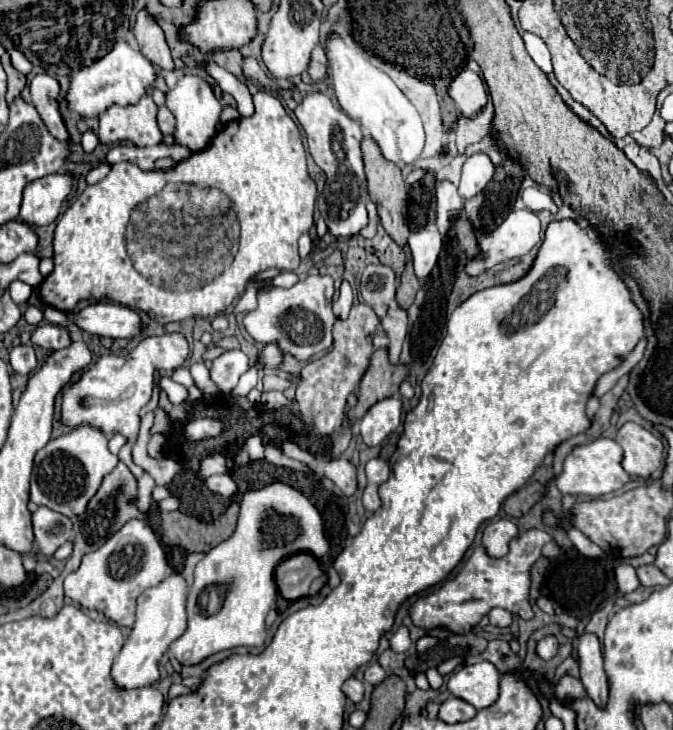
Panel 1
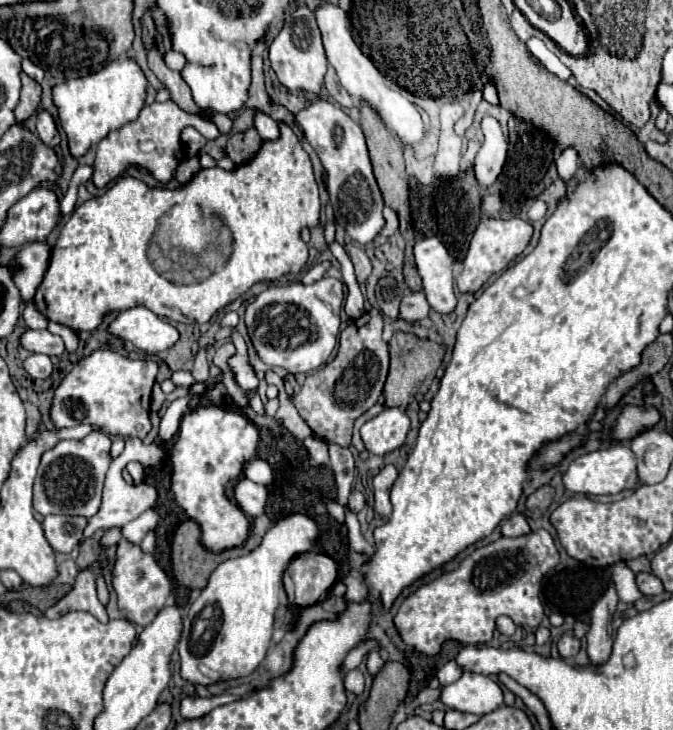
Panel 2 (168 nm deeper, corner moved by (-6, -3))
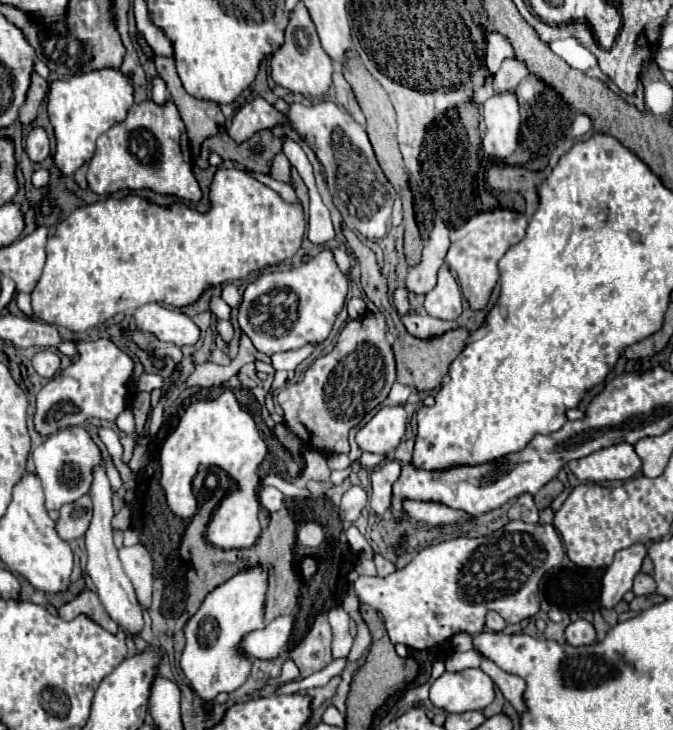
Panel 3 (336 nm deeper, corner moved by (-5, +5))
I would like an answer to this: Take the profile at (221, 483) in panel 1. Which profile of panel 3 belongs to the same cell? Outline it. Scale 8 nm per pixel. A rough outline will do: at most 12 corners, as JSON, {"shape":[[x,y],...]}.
{"shape":[[260,488],[260,504],[270,512],[284,508],[280,490]]}

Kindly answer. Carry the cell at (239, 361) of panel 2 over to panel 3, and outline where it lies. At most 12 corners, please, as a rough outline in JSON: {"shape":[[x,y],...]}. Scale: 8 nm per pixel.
{"shape":[[220,296],[210,298],[216,318],[230,320],[230,306]]}

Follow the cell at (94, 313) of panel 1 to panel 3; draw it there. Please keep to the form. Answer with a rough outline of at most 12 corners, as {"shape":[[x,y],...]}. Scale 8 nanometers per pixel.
{"shape":[[152,302],[138,308],[140,330],[192,346],[200,328],[180,310]]}

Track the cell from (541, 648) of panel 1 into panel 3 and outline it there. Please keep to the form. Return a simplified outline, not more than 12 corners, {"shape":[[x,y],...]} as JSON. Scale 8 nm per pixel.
{"shape":[[576,620],[566,628],[572,646],[592,644],[596,630],[586,620]]}

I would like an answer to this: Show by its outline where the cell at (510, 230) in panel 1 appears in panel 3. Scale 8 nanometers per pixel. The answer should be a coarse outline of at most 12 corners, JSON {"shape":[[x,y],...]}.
{"shape":[[500,208],[454,230],[446,266],[474,312],[498,260],[524,238],[524,214]]}

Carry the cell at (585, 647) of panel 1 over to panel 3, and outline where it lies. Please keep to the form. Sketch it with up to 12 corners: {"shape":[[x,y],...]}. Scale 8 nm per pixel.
{"shape":[[646,546],[618,550],[602,578],[602,606],[614,608],[632,588]]}

